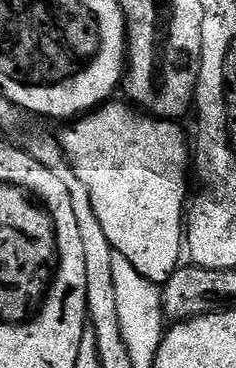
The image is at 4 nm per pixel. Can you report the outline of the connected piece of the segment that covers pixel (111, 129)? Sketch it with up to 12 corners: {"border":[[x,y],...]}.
{"border":[[109,100],[58,145],[112,249],[182,265],[190,142]]}

